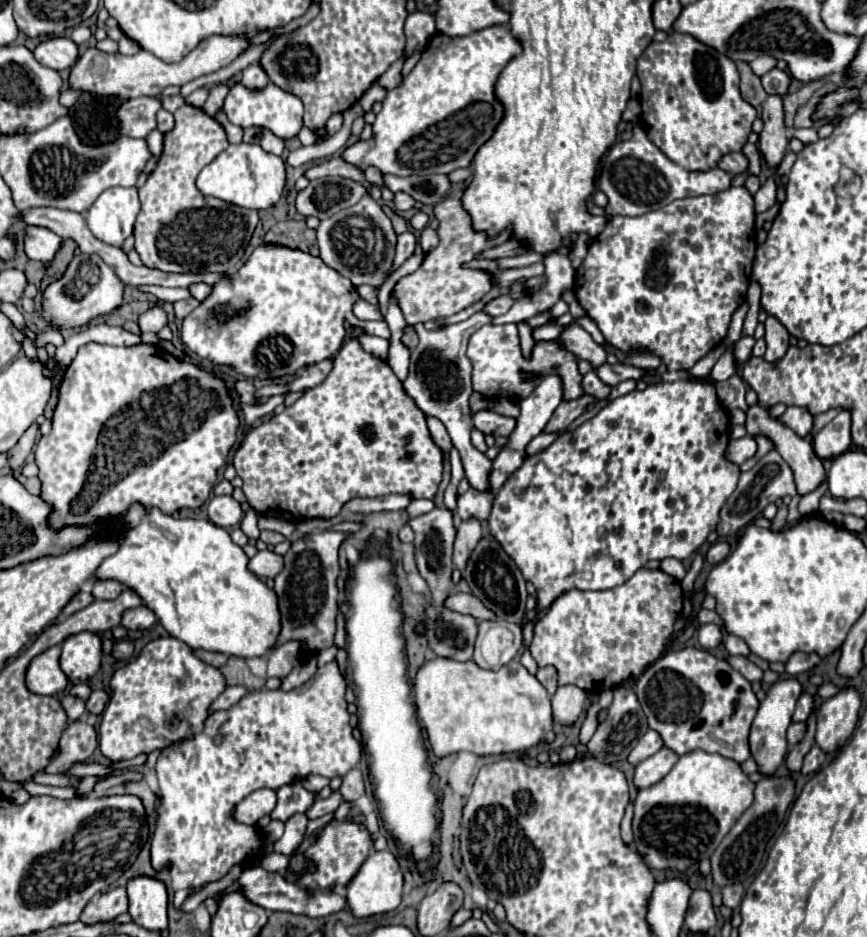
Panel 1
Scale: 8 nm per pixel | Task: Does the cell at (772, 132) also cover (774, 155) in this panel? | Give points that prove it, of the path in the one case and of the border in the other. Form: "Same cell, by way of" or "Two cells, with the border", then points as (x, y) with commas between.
Same cell, by way of (770, 144)

